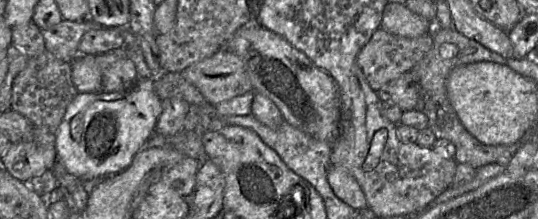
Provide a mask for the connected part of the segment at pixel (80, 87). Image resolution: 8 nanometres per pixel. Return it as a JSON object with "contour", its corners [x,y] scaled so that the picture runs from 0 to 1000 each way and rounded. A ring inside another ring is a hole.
{"contour":[[[232,219],[191,247],[149,247],[132,279],[132,356],[143,425],[178,420],[190,402],[190,311],[223,265],[238,265]]]}

